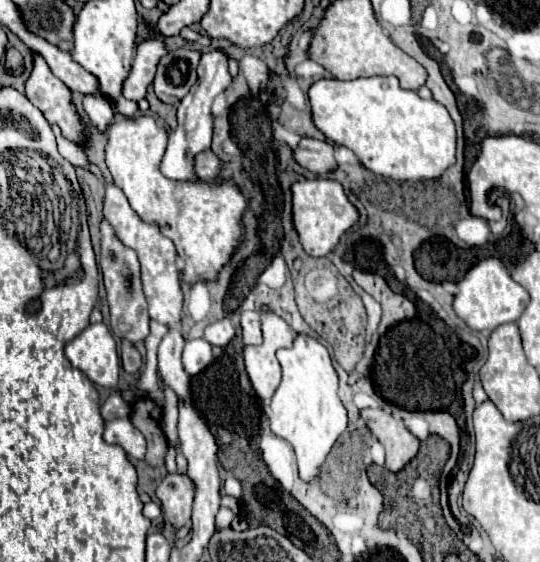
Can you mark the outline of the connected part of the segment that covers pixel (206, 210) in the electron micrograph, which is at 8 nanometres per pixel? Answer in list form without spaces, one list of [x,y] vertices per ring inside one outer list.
[[[150,114],[142,116],[132,116],[132,118],[116,118],[112,122],[112,128],[108,132],[108,144],[106,144],[106,166],[112,174],[114,184],[126,194],[132,210],[148,224],[156,224],[160,232],[170,238],[176,246],[178,260],[180,260],[180,278],[186,284],[196,284],[196,282],[214,282],[220,274],[220,270],[230,262],[230,258],[236,254],[236,250],[242,244],[242,234],[244,234],[244,224],[242,216],[246,212],[246,196],[242,188],[238,188],[232,180],[222,178],[222,160],[216,156],[212,148],[200,152],[194,158],[194,172],[198,176],[196,182],[176,182],[168,180],[160,172],[160,162],[164,158],[168,144],[168,130],[158,124],[158,120]]]

